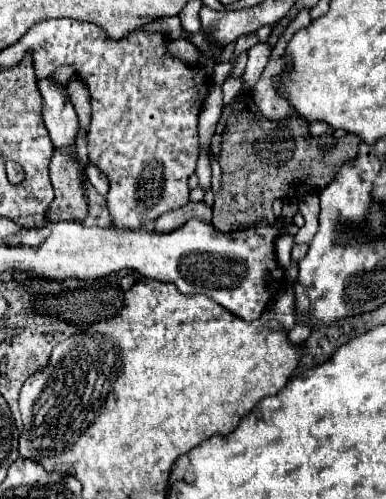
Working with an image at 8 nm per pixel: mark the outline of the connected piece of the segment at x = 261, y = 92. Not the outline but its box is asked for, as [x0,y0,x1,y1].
[253,59,289,119]

